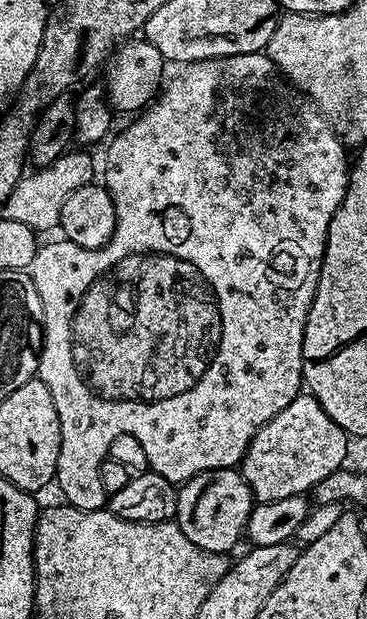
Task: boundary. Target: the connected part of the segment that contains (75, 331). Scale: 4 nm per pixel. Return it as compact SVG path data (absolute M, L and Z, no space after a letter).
M254 51L244 55L230 55L229 57L217 57L216 59L206 59L196 63L186 64L183 71L171 84L168 82L162 88L161 94L138 116L136 123L131 123L119 136L106 144L107 147L107 180L105 186L110 196L113 197L115 207L115 232L113 237L104 247L97 249L85 249L76 243L58 241L59 243L47 243L36 250L33 261L29 268L29 274L37 293L41 297L43 306L43 346L39 352L38 378L42 379L44 385L53 396L53 406L57 409L57 421L61 425L61 449L57 457L57 469L55 470L54 482L59 483L63 490L63 495L68 504L82 511L102 511L109 499L109 494L102 485L99 466L108 458L107 450L114 445L115 439L122 435L132 435L139 442L139 447L143 450L143 455L147 458L146 465L152 472L160 474L174 485L182 485L194 475L200 475L206 471L216 471L218 467L238 468L243 460L248 445L253 441L253 437L266 425L269 420L281 413L285 405L289 405L301 393L303 382L303 338L305 337L305 325L307 324L307 314L311 308L311 302L315 296L315 287L319 283L319 270L323 264L323 254L327 244L327 234L329 225L337 213L337 209L343 204L343 198L347 192L347 176L349 174L348 148L338 131L335 130L330 119L315 106L309 96L304 95L299 88L285 78L277 69L277 65L265 53Z

